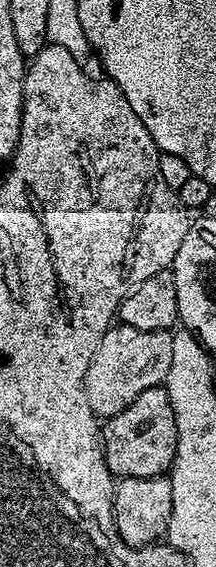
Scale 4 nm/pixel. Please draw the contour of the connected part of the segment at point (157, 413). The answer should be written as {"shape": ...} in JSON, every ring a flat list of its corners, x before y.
{"shape":[[165,385,140,392,140,396,136,396,136,400,124,408,124,412,105,419,100,437,106,452,106,463,115,479,165,475,174,464,178,443,176,416,172,412,172,400,168,400]]}

